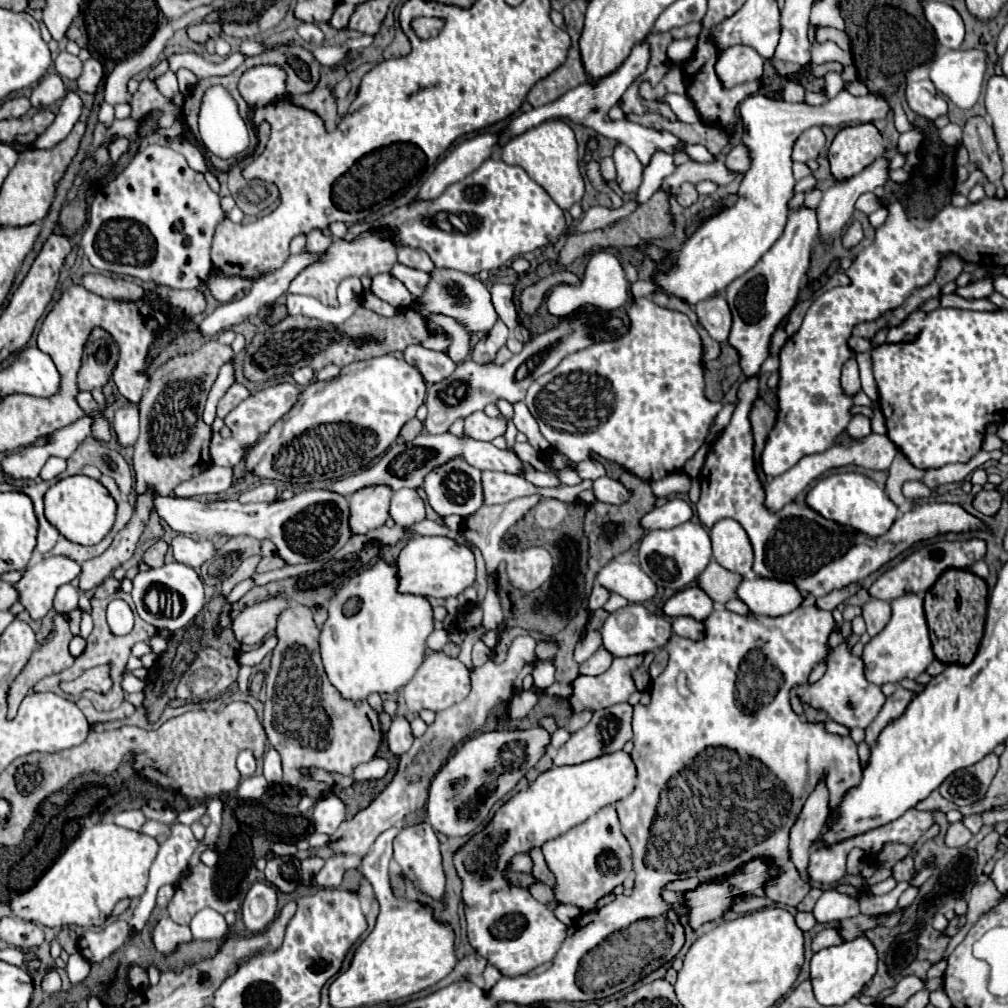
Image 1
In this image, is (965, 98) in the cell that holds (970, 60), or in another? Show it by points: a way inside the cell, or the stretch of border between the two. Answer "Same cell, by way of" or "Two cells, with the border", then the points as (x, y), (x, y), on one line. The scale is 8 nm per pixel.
Same cell, by way of (972, 79)

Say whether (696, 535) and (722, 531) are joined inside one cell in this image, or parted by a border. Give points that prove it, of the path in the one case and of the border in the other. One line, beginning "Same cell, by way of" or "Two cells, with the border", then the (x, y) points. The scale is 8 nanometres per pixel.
Two cells, with the border (709, 530), (713, 558)

